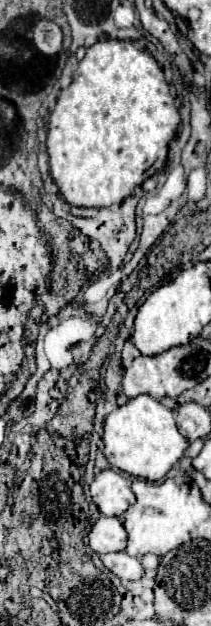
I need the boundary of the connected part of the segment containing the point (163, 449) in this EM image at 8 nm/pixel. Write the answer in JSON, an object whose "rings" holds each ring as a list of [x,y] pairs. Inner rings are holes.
{"rings":[[[147,394],[131,398],[129,404],[115,408],[107,416],[103,444],[103,454],[111,466],[127,472],[129,476],[143,478],[149,482],[163,480],[165,474],[173,468],[173,464],[177,464],[189,448],[187,438],[181,436],[175,426],[173,410],[165,408],[161,402]]]}

